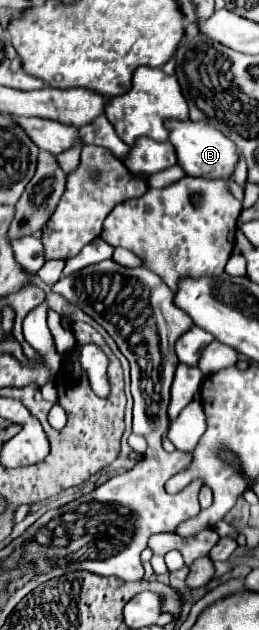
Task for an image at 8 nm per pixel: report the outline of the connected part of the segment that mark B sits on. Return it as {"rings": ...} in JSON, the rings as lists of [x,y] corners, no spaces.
{"rings":[[[167,119],[165,127],[169,129],[169,143],[175,147],[177,165],[193,177],[229,177],[237,165],[237,145],[227,139],[219,129],[213,129],[207,123],[195,123],[191,119]]]}

